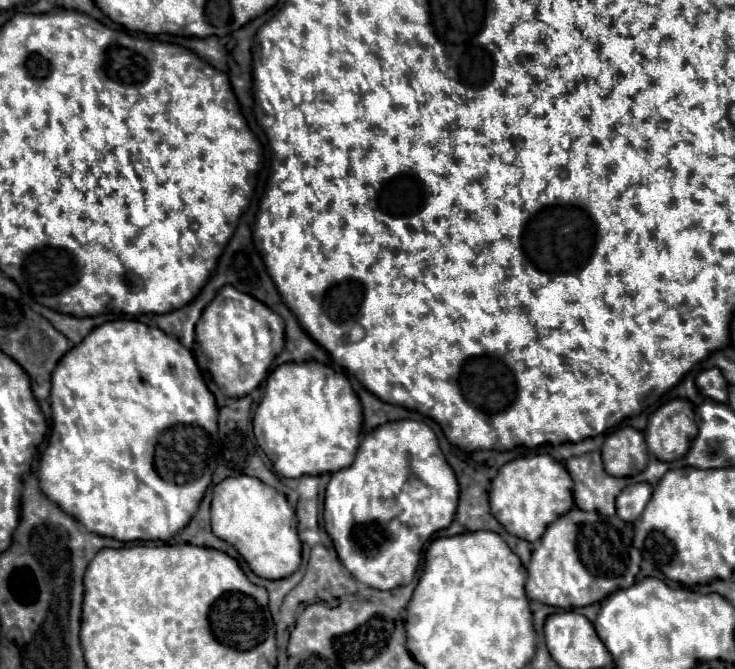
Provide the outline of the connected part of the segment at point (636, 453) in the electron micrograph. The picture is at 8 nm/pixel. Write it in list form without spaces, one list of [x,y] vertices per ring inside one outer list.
[[[630,426],[610,432],[602,450],[604,468],[610,476],[636,476],[648,464],[648,446],[644,434]]]

